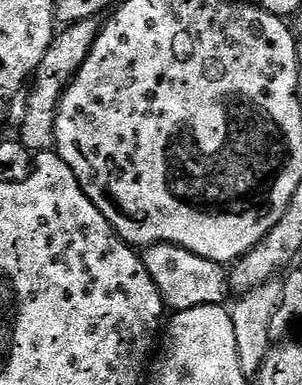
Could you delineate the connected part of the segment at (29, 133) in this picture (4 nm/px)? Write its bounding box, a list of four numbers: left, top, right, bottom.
[18,17,101,152]

